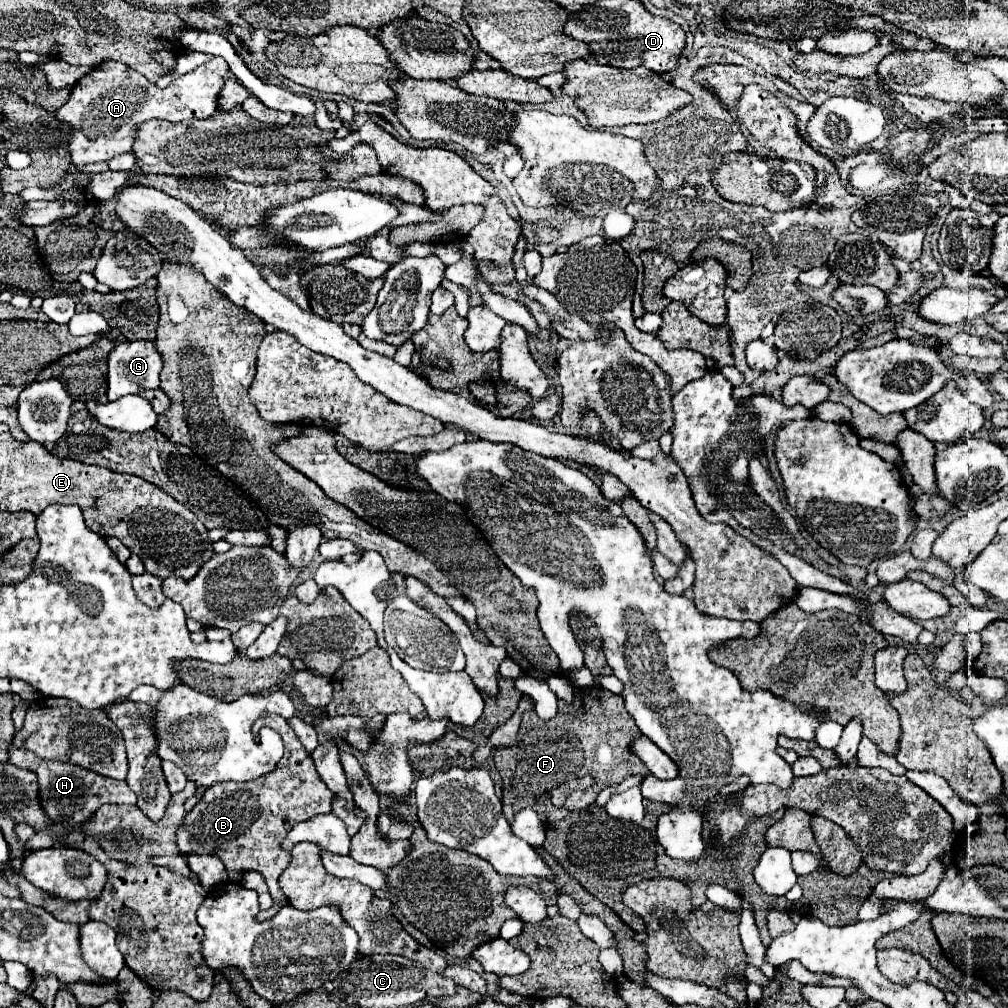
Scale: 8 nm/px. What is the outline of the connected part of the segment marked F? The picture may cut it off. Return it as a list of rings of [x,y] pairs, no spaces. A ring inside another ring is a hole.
[[[597,683],[591,685],[591,687],[575,689],[575,701],[571,705],[565,705],[563,701],[559,701],[557,717],[551,719],[551,721],[541,721],[535,715],[535,711],[529,711],[523,717],[523,725],[519,729],[517,743],[511,745],[511,747],[497,747],[495,755],[493,755],[495,767],[499,769],[499,775],[503,779],[503,799],[501,801],[503,801],[503,815],[505,815],[505,819],[511,823],[521,809],[531,807],[531,809],[535,809],[535,813],[539,815],[539,819],[543,823],[553,823],[553,821],[563,819],[569,811],[587,809],[595,801],[597,793],[603,787],[609,785],[609,779],[619,779],[619,783],[621,783],[629,775],[647,777],[649,775],[647,767],[643,765],[643,761],[631,749],[633,741],[639,739],[639,737],[641,737],[641,731],[637,729],[633,717],[625,711],[623,699],[613,695],[613,693],[609,693],[609,691],[605,691]],[[575,775],[591,775],[595,779],[595,783],[587,791],[577,791],[575,795],[571,795],[565,807],[561,807],[561,809],[555,807],[551,803],[551,791],[557,785],[561,785],[563,781],[575,779]]]

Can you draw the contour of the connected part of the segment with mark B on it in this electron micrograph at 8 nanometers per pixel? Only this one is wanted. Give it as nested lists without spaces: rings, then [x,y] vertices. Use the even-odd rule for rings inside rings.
[[[267,715],[255,723],[253,731],[261,727],[273,727],[283,739],[285,753],[277,767],[253,781],[225,781],[209,787],[199,803],[185,815],[181,829],[177,829],[177,845],[183,855],[217,853],[225,861],[233,881],[239,881],[239,871],[261,871],[273,901],[279,901],[285,899],[285,895],[281,893],[277,879],[291,861],[291,853],[283,849],[283,841],[293,825],[329,813],[333,793],[315,773],[311,755],[305,751],[287,719],[281,715]]]

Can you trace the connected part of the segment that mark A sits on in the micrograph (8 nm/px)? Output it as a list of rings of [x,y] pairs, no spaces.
[[[211,57],[207,63],[195,67],[193,71],[175,77],[169,87],[159,89],[155,83],[147,81],[141,73],[119,61],[103,61],[81,81],[75,83],[69,101],[57,109],[57,119],[69,121],[73,133],[83,133],[85,145],[81,153],[81,165],[109,161],[119,153],[131,151],[137,129],[149,119],[185,121],[185,119],[205,119],[211,117],[219,107],[219,93],[225,85],[225,75],[229,67],[225,59]]]

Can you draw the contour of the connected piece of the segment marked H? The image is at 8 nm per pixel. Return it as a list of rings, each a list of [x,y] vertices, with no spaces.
[[[11,747],[11,763],[23,769],[33,769],[39,777],[39,789],[41,789],[41,801],[45,807],[45,813],[51,817],[51,821],[67,825],[67,823],[85,823],[89,817],[103,805],[103,803],[129,803],[133,805],[137,801],[133,789],[125,781],[109,779],[103,775],[97,775],[87,769],[79,769],[77,765],[69,763],[57,763],[57,761],[41,761],[35,753],[27,749]]]

